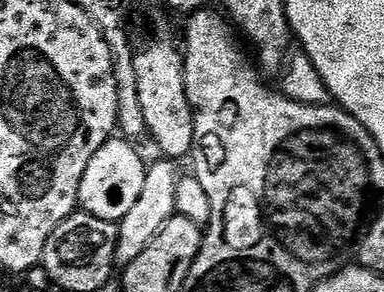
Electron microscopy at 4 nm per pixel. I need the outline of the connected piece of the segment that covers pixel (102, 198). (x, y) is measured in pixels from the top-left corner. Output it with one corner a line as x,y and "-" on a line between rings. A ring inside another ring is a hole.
110,139
103,143
103,147
99,147
99,151
95,151
95,155
91,159
91,163
87,163
87,167
81,176
81,182
77,184
77,204
84,212
90,213
93,217
98,217
104,221
112,221
119,223
127,215
127,211
131,211
131,207
135,207
135,199
139,199
139,191
143,191
143,179
147,168
146,162
141,162
141,157
132,149
130,142
125,139

